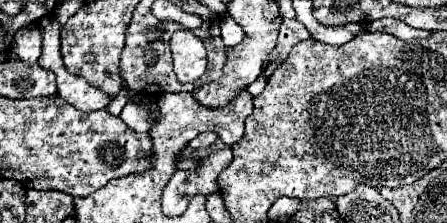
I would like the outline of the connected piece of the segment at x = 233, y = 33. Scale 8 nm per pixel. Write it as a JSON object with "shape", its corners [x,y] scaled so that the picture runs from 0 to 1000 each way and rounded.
{"shape":[[[503,72],[494,81],[494,179],[508,215],[517,215],[544,179],[544,135],[521,81],[503,81]]]}

